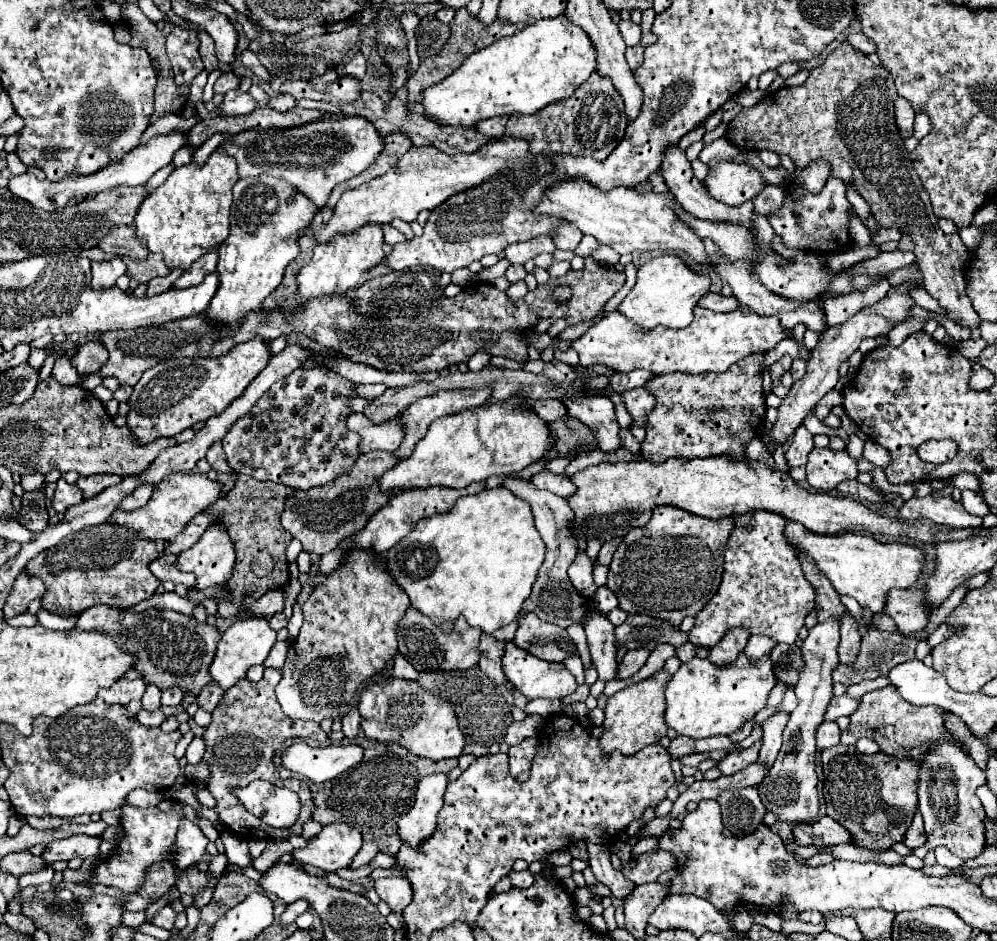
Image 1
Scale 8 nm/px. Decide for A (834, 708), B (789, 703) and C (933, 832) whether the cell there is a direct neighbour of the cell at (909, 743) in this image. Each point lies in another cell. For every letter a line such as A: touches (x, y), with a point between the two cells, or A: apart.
A: touches (856, 708)
B: apart
C: touches (935, 747)

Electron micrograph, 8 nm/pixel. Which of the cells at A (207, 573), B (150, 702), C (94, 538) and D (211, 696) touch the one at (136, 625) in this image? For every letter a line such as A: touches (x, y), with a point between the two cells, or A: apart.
A: apart
B: touches (155, 685)
C: touches (106, 605)
D: touches (203, 687)

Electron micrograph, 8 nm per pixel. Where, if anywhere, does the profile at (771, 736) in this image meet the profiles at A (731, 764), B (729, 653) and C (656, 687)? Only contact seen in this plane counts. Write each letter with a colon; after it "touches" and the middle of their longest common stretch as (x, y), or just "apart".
A: touches (759, 750)
B: apart
C: apart

